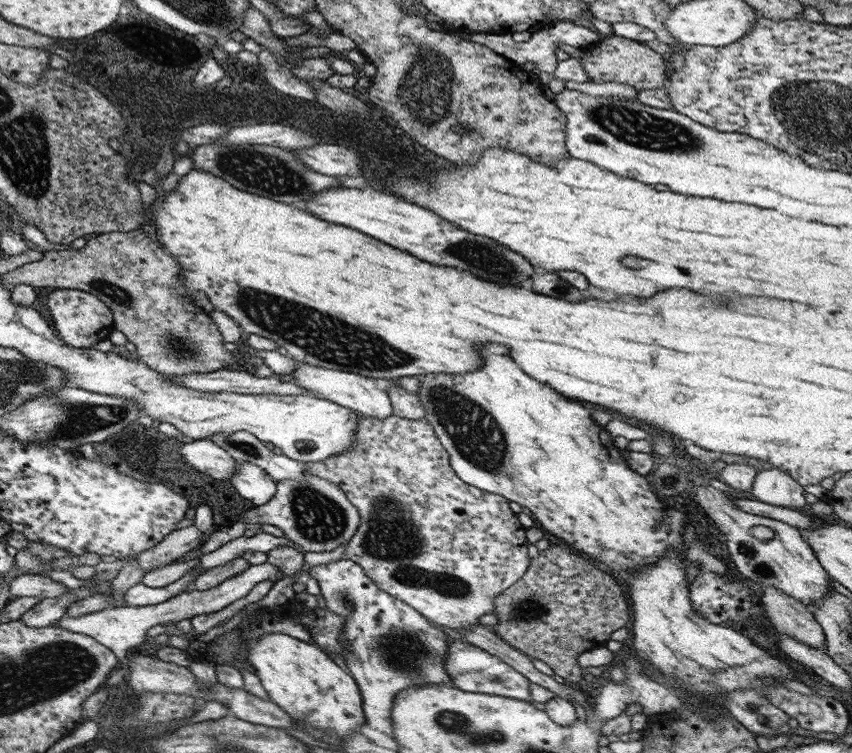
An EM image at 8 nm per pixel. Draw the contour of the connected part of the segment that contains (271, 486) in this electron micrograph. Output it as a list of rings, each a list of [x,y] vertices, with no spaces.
[[[237,462],[231,484],[240,496],[251,500],[254,506],[266,504],[276,493],[277,484],[266,470],[250,462]]]

